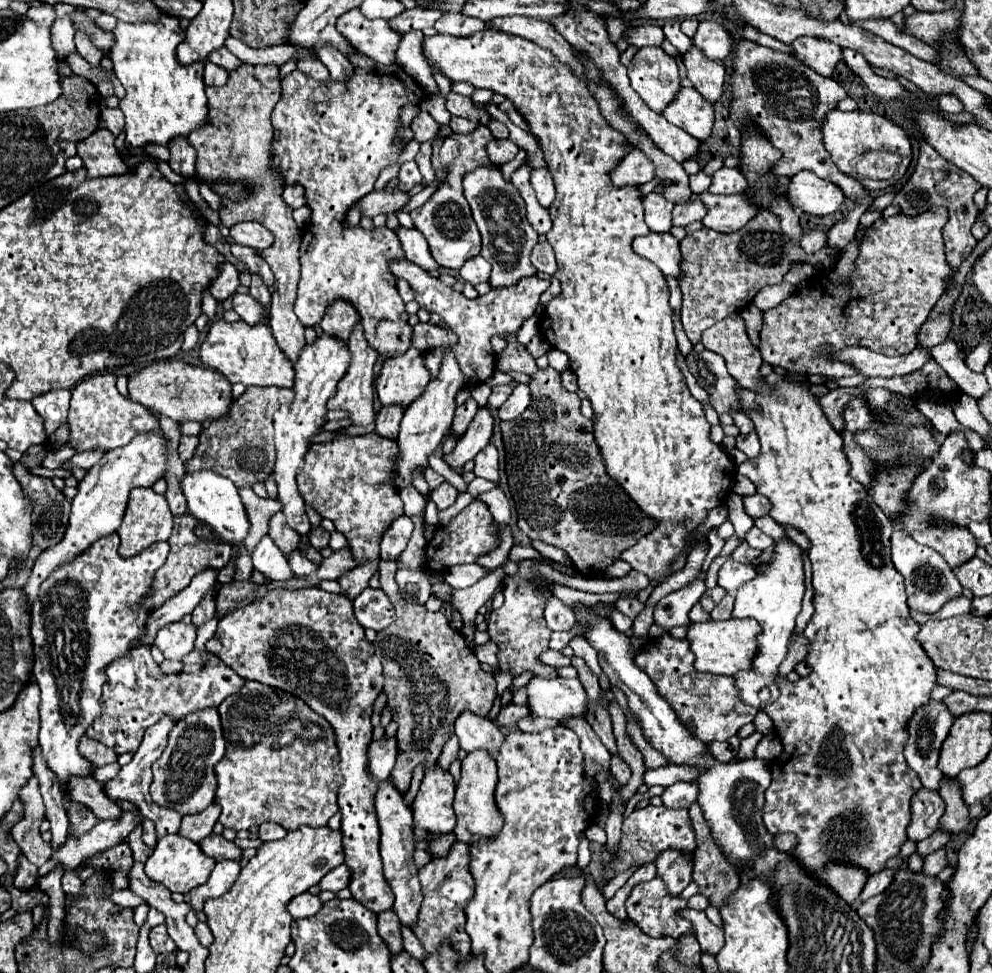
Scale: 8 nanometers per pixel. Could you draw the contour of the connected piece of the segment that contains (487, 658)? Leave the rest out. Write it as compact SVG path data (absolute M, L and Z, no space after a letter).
M488 641L486 645L476 647L476 657L478 657L482 663L490 663L490 665L494 667L494 673L496 673L496 669L498 669L496 653L498 653L498 647L496 647L492 641Z

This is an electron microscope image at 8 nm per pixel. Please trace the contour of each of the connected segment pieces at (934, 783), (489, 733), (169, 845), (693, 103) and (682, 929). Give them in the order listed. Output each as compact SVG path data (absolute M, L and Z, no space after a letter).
M930 701L928 707L920 709L918 713L914 713L912 721L908 723L908 733L910 733L910 739L906 743L906 761L908 765L920 775L922 779L922 785L930 791L938 791L940 789L940 781L942 781L942 773L938 771L936 763L938 763L938 753L940 753L940 745L942 741L948 737L948 731L952 727L952 721L954 717L950 715L950 711L946 709L944 703L938 703L938 701Z
M464 711L456 719L460 721L460 746L467 753L474 749L486 749L496 759L498 749L502 747L504 733L498 731L496 723L488 721L486 717L476 717L470 711Z
M176 833L176 835L166 835L156 843L152 857L146 861L146 875L168 887L172 893L188 893L190 889L202 885L210 877L214 865L216 861L206 853L202 853L202 849L194 841L184 839Z
M682 87L674 95L674 101L666 105L662 115L666 117L666 121L684 129L698 141L704 141L710 135L712 123L714 123L712 103L704 101L702 95L698 95L696 89L690 89L690 87Z
M658 877L636 885L626 901L626 909L628 917L650 937L670 935L678 939L682 933L692 933L692 925L678 917L678 911L686 909L686 901L670 897Z

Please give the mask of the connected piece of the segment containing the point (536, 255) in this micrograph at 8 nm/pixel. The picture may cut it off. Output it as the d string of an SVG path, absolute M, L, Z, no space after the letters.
M538 243L532 249L530 261L538 271L542 271L546 275L554 275L556 273L556 261L554 261L554 251L550 249L550 243Z

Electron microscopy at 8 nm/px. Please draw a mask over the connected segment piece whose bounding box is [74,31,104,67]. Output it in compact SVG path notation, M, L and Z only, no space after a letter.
M76 31L74 41L76 41L76 49L78 49L78 53L80 53L90 65L96 67L104 55L102 55L102 53L88 41L88 37L86 37L84 33L80 33L80 31Z

